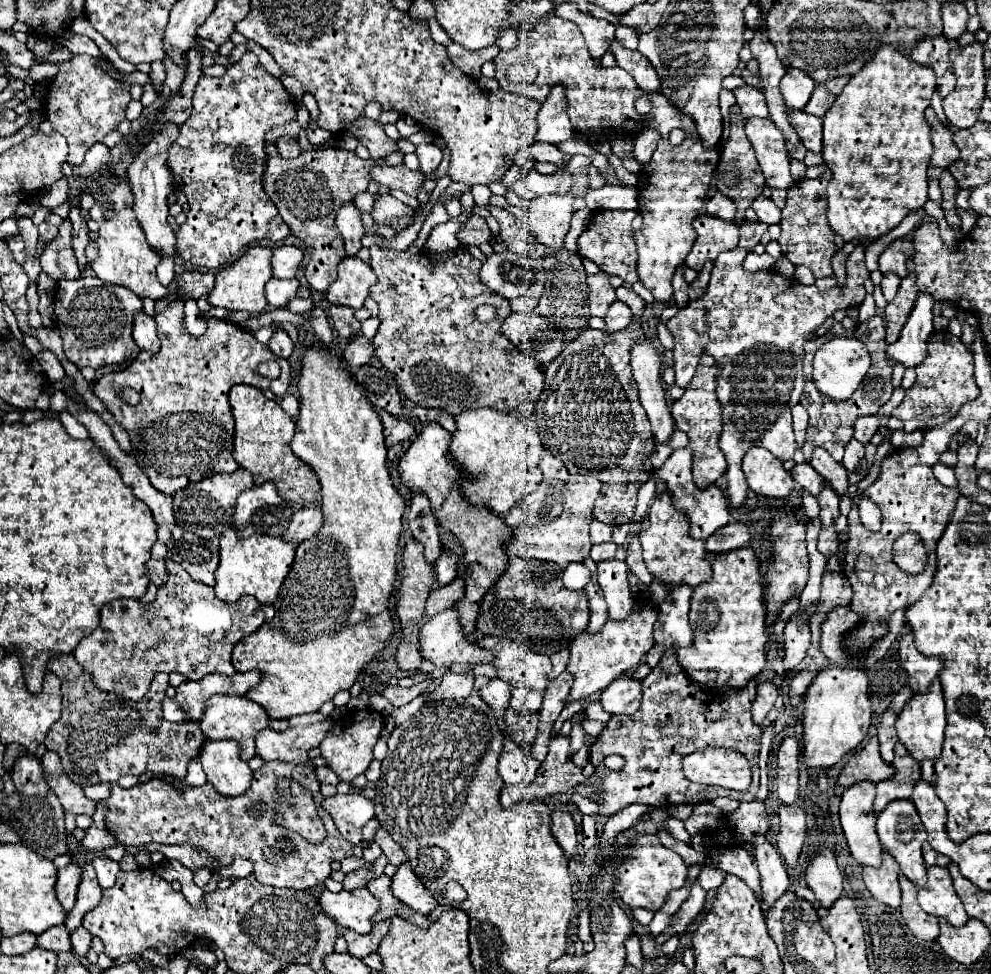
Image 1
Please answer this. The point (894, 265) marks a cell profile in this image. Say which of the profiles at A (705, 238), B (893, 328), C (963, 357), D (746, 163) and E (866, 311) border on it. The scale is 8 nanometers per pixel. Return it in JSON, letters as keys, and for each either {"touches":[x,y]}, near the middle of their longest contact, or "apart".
{"A":"apart","B":{"touches":[906,268]},"C":"apart","D":"apart","E":"apart"}

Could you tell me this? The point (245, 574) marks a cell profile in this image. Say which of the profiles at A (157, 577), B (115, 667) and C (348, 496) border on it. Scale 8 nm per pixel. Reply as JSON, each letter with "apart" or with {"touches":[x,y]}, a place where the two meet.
{"A":"apart","B":{"touches":[235,601]},"C":{"touches":[286,576]}}

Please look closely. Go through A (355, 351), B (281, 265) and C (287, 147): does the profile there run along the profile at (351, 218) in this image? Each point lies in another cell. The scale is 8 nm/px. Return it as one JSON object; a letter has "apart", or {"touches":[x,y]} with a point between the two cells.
{"A":"apart","B":"apart","C":"apart"}

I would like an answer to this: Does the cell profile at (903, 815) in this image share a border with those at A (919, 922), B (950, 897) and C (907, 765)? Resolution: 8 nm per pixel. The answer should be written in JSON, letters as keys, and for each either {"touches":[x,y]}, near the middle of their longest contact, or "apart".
{"A":{"touches":[910,880]},"B":{"touches":[926,879]},"C":{"touches":[892,801]}}

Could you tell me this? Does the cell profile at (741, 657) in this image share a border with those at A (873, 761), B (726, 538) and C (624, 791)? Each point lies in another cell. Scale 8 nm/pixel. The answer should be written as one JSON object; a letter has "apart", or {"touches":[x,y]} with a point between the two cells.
{"A":"apart","B":{"touches":[727,551]},"C":{"touches":[704,686]}}

